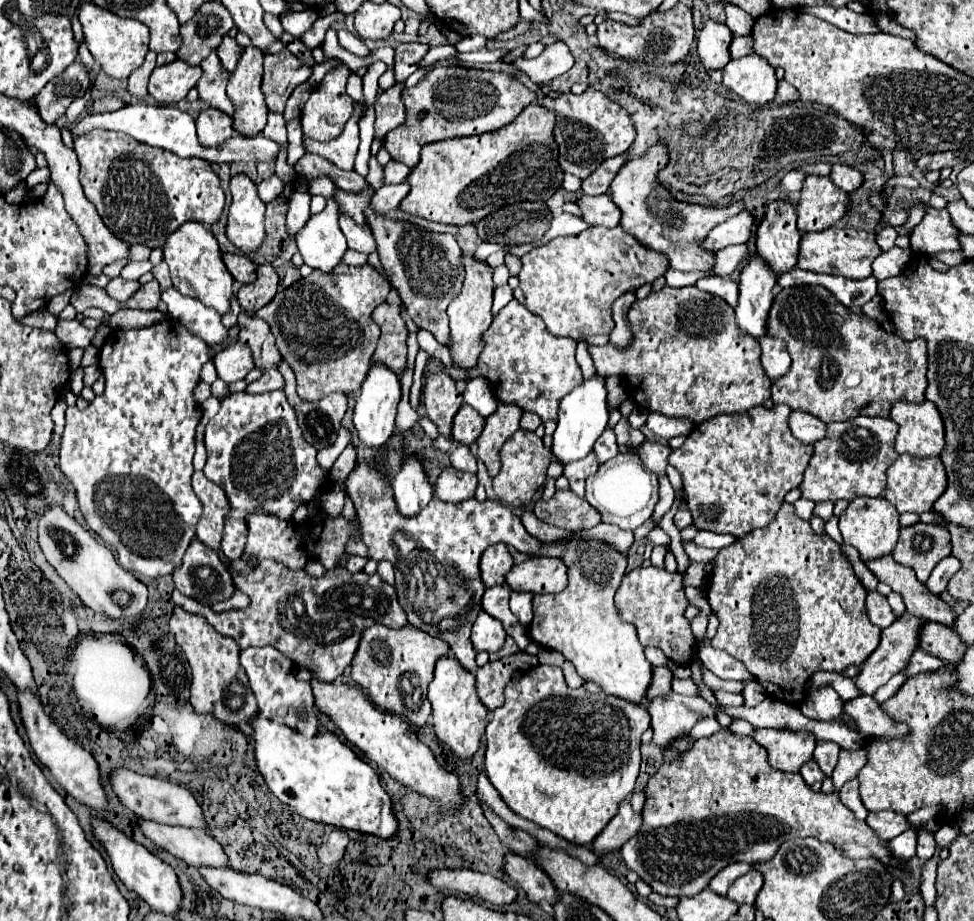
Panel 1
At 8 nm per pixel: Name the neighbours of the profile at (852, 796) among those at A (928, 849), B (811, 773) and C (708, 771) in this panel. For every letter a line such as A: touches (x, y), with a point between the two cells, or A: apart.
A: apart
B: apart
C: touches (849, 809)

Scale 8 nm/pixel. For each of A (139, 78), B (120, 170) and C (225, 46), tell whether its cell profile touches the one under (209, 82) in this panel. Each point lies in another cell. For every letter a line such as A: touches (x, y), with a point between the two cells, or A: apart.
A: apart
B: apart
C: touches (221, 63)

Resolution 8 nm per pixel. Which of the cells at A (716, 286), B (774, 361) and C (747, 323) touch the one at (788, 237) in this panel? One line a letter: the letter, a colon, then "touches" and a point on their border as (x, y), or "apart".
A: apart
B: apart
C: touches (766, 265)

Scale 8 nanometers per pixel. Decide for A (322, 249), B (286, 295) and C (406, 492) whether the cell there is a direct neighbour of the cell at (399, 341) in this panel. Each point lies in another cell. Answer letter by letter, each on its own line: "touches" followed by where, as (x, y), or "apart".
A: apart
B: touches (379, 329)
C: apart

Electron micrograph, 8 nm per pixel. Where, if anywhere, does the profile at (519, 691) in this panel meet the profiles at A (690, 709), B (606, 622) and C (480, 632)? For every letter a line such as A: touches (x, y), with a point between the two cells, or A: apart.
A: touches (648, 714)
B: touches (621, 698)
C: apart

